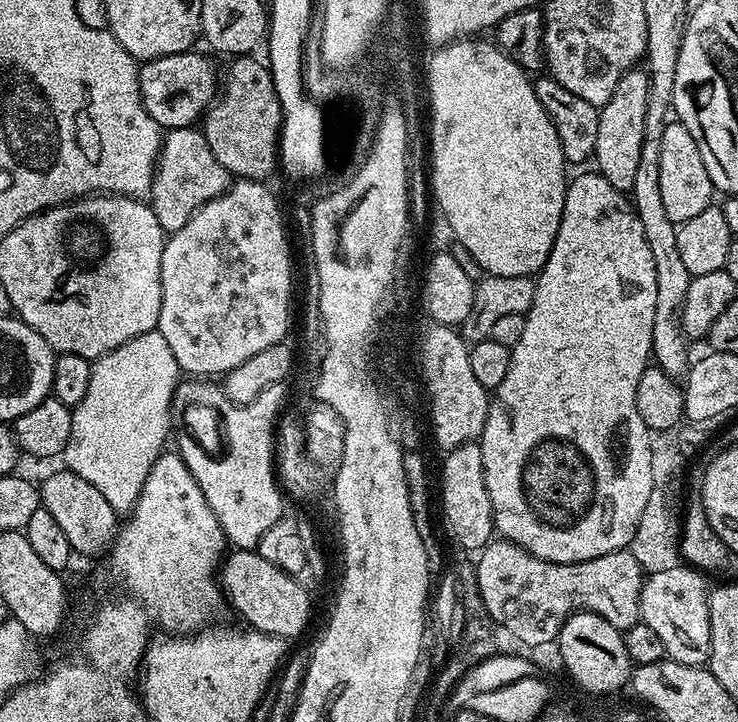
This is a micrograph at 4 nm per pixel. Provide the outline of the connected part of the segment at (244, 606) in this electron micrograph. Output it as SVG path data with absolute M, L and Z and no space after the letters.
M232 550L227 553L218 572L223 595L236 607L249 629L271 636L296 636L308 624L312 600L297 577L286 574L274 562L266 562L255 550Z

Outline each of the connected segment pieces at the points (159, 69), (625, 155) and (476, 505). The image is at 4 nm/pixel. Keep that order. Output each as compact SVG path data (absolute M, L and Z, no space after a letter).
M196 51L145 60L139 65L138 86L142 106L146 106L146 114L150 114L162 130L193 127L218 95L218 68L216 72L212 65L213 57Z
M640 66L631 68L622 74L622 78L618 78L618 86L614 86L614 94L610 94L610 102L606 102L600 109L598 118L595 167L606 178L606 182L610 182L610 186L625 194L632 191L634 173L638 171L638 157L642 155L642 138L646 130L646 98L650 98L647 71Z
M479 443L463 444L443 457L444 469L438 474L438 481L445 486L447 516L446 530L451 538L459 541L468 554L485 548L493 539L492 507L490 494L486 490L486 478L482 470L482 450Z

